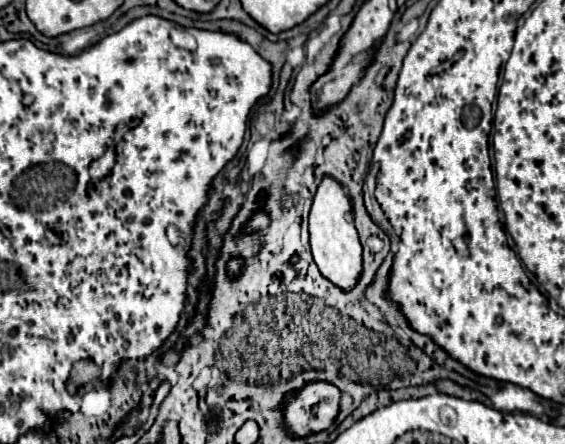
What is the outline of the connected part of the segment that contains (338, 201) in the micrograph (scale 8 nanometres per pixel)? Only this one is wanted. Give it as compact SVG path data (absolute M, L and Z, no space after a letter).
M324 178L320 182L314 202L312 202L310 248L312 248L314 262L326 280L330 280L334 286L338 286L344 292L352 290L358 284L360 274L362 274L362 244L360 244L358 232L354 228L350 200L344 194L342 186L332 178Z

